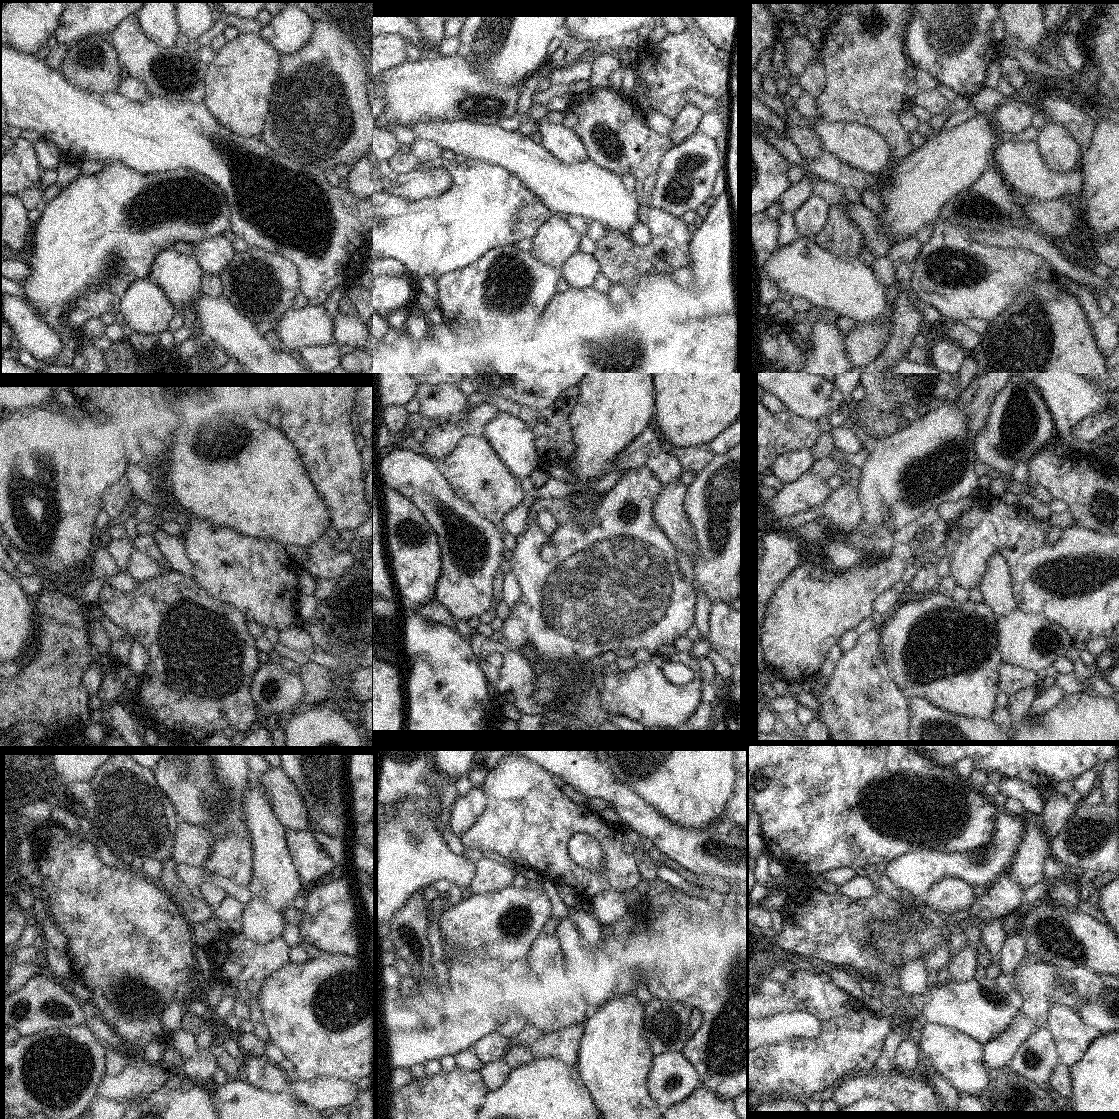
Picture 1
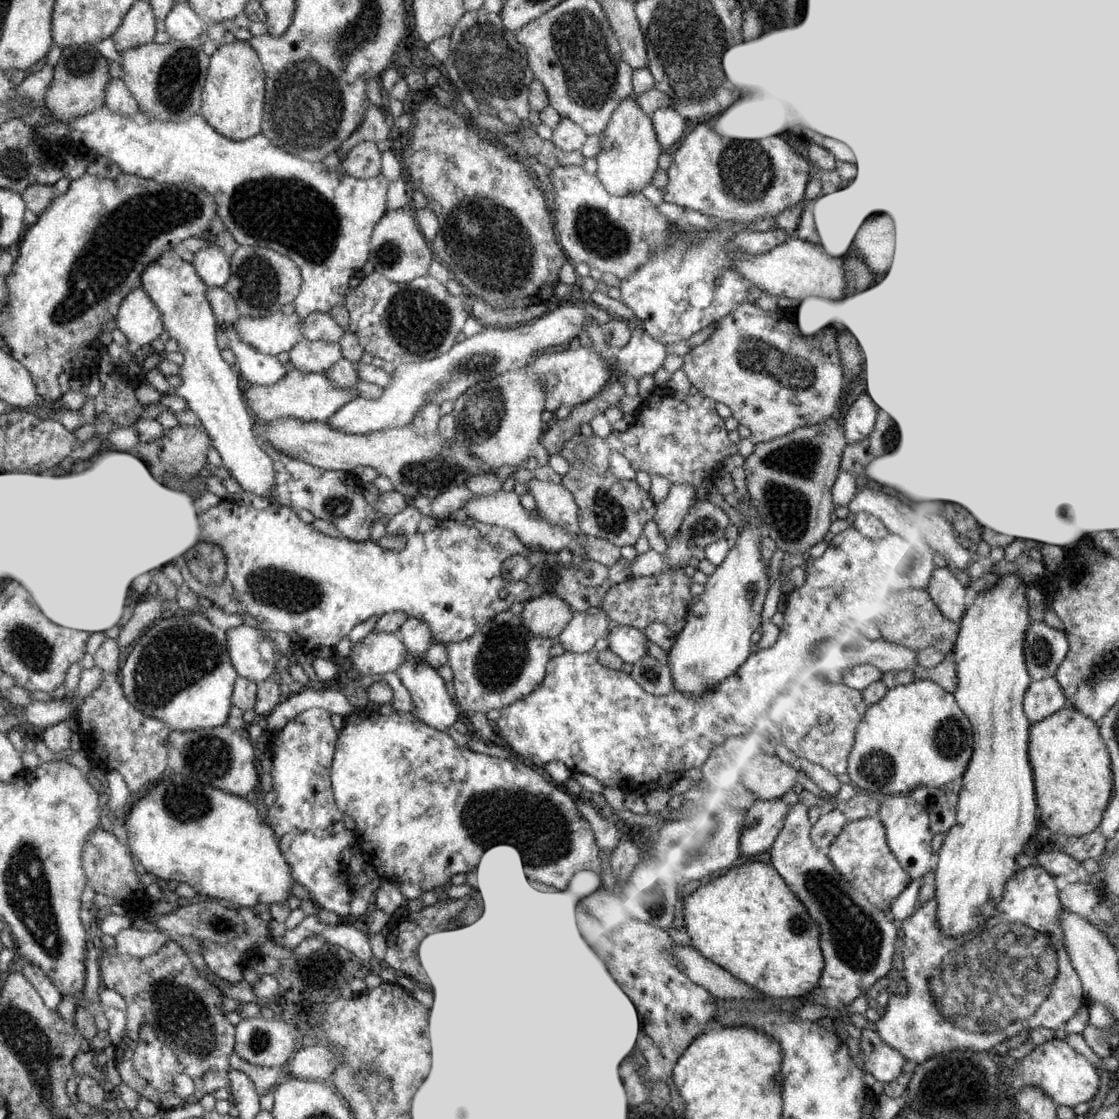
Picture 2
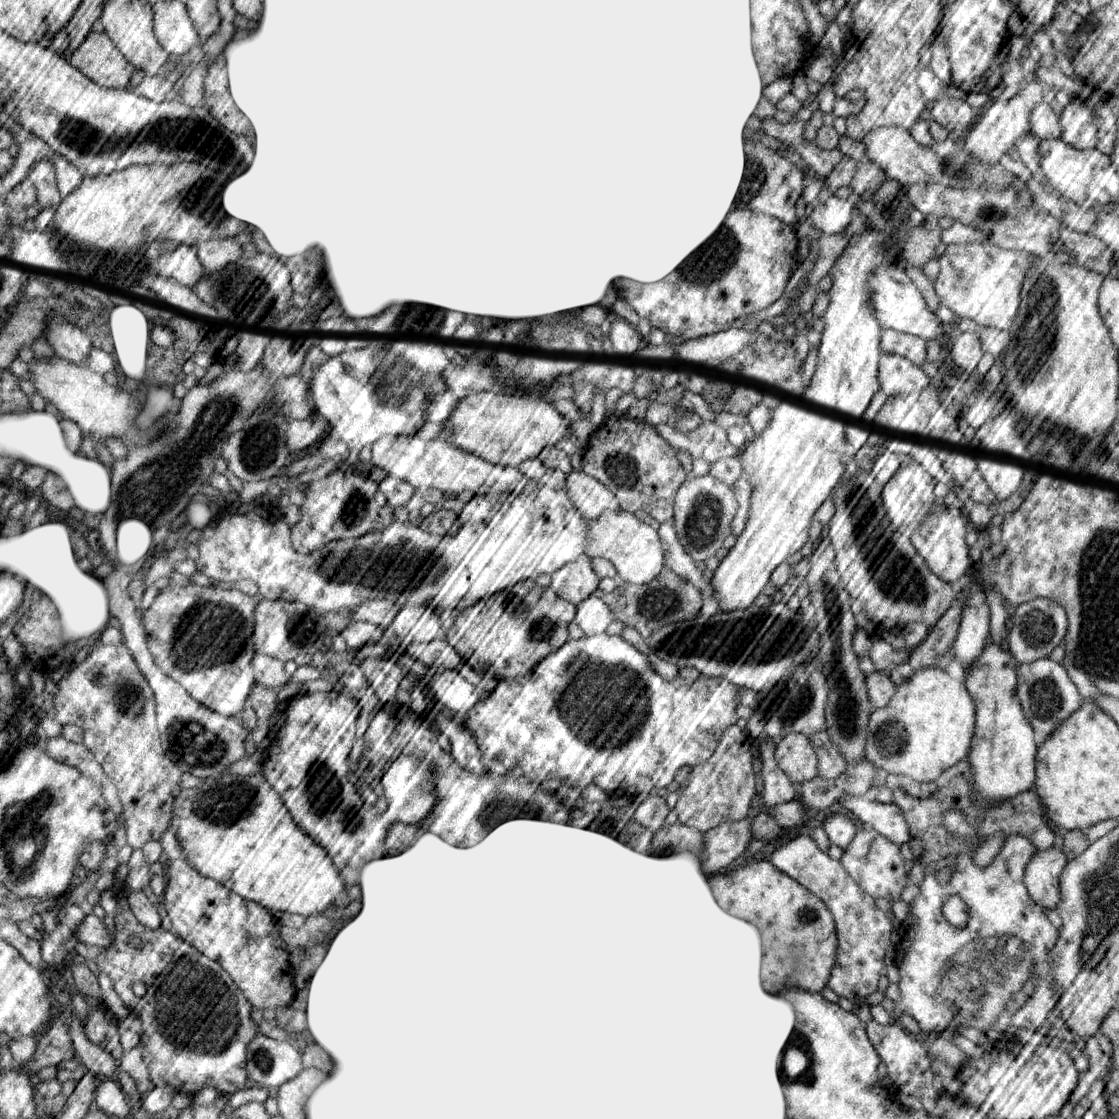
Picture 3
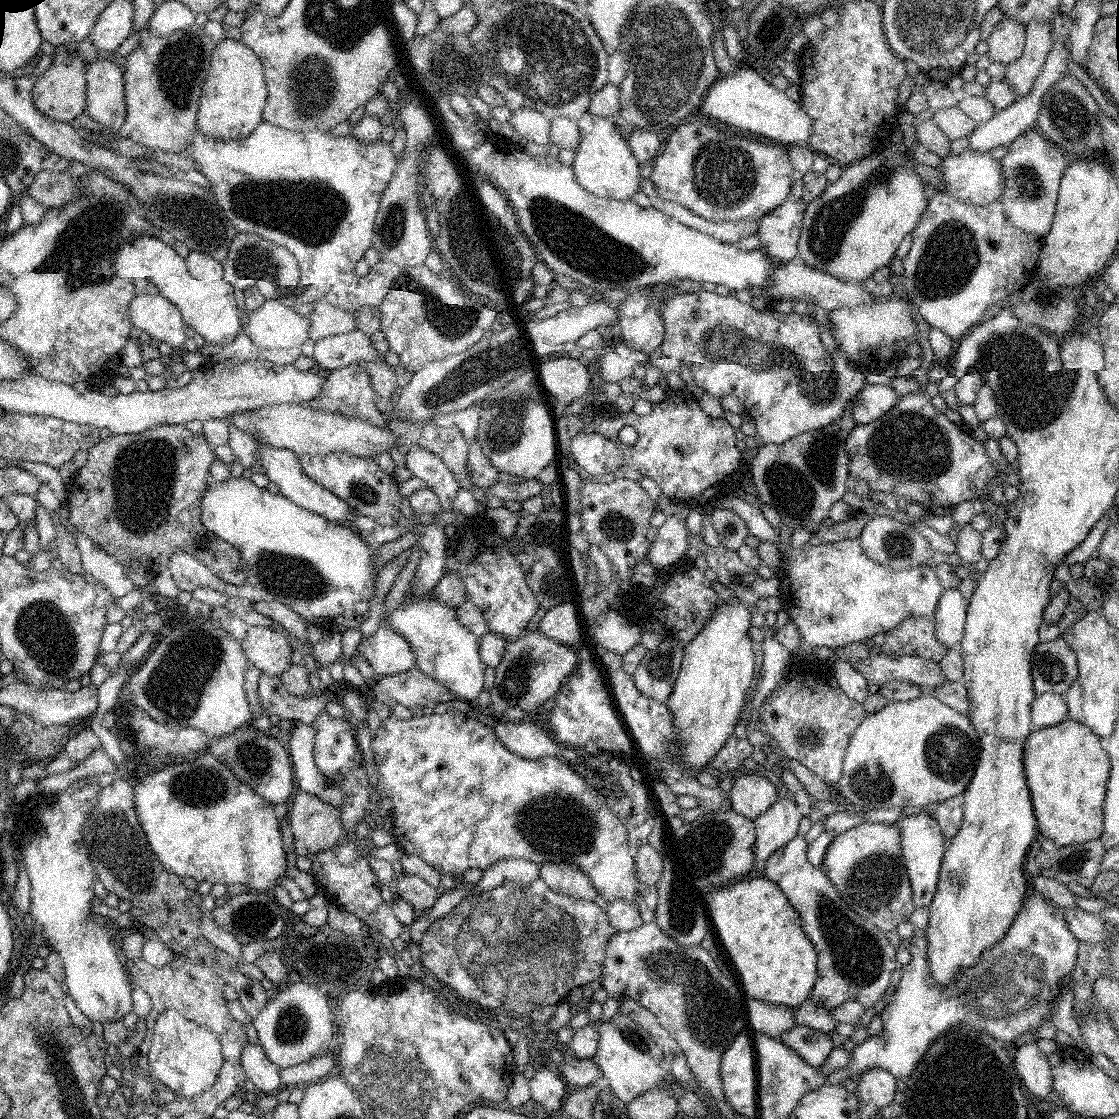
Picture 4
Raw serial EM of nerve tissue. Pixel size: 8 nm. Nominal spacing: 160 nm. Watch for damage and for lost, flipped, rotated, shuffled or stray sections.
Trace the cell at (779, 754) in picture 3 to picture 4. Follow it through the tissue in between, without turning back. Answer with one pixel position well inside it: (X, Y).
(750, 794)

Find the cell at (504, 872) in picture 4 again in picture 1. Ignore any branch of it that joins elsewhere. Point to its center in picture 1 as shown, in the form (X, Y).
(917, 871)

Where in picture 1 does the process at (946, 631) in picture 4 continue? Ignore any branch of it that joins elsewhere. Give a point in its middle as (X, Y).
(546, 957)

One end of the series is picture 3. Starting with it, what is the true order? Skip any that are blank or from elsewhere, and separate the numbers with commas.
3, 1, 2, 4

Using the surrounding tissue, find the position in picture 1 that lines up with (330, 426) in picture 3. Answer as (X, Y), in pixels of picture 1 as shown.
(1083, 433)

